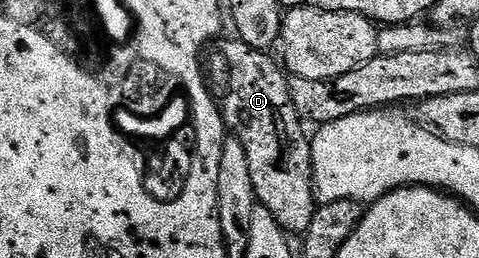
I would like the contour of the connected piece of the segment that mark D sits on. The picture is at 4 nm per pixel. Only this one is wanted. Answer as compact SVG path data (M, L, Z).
M219 37L209 47L210 55L208 55L209 50L205 55L204 73L208 79L208 85L220 103L220 111L222 119L226 121L227 131L238 138L244 148L257 205L268 208L279 230L290 236L301 236L306 233L308 224L312 224L312 216L316 209L316 195L310 138L302 131L303 119L299 118L290 99L290 78L277 61L274 63L269 58L271 55L267 51L254 50L248 44L238 41L237 37L226 37Z

